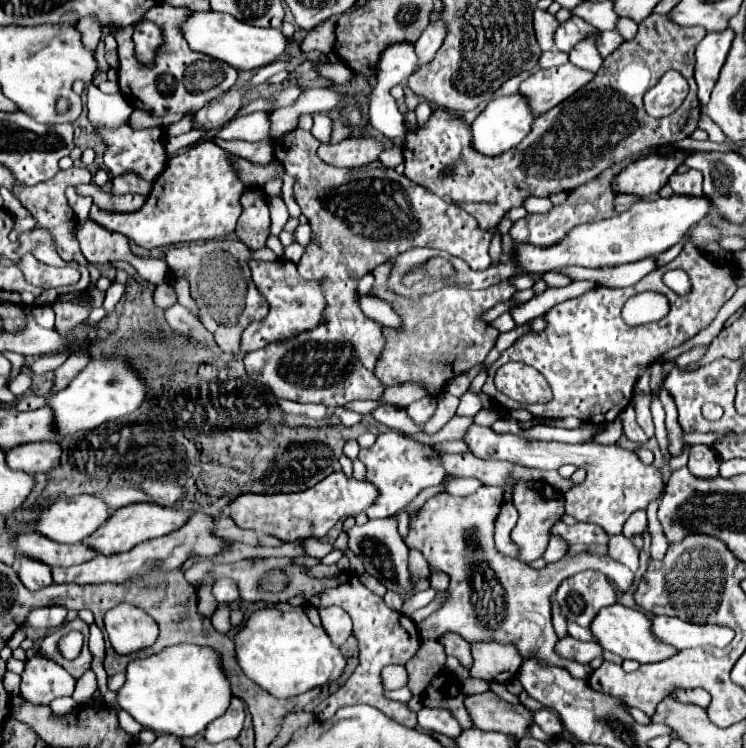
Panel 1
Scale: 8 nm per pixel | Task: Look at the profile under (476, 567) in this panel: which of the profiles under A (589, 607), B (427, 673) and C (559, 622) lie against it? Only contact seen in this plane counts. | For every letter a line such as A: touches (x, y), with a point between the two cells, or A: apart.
A: touches (579, 572)
B: touches (429, 639)
C: touches (551, 619)

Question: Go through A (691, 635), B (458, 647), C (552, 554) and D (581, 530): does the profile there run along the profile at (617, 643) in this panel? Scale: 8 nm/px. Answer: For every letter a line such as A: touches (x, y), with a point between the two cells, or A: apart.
A: touches (660, 637)
B: apart
C: apart
D: apart

